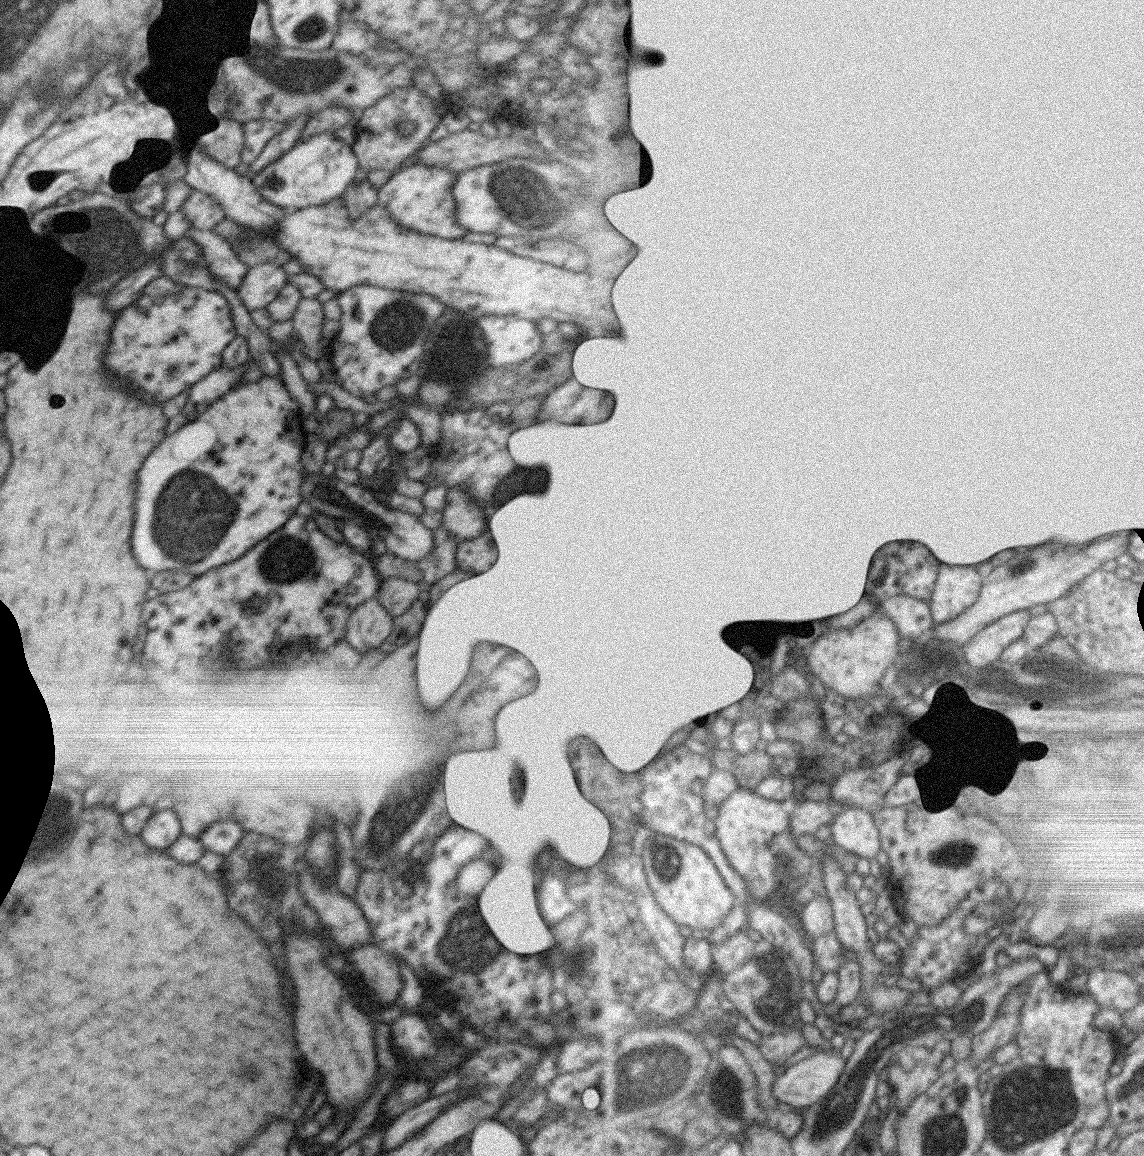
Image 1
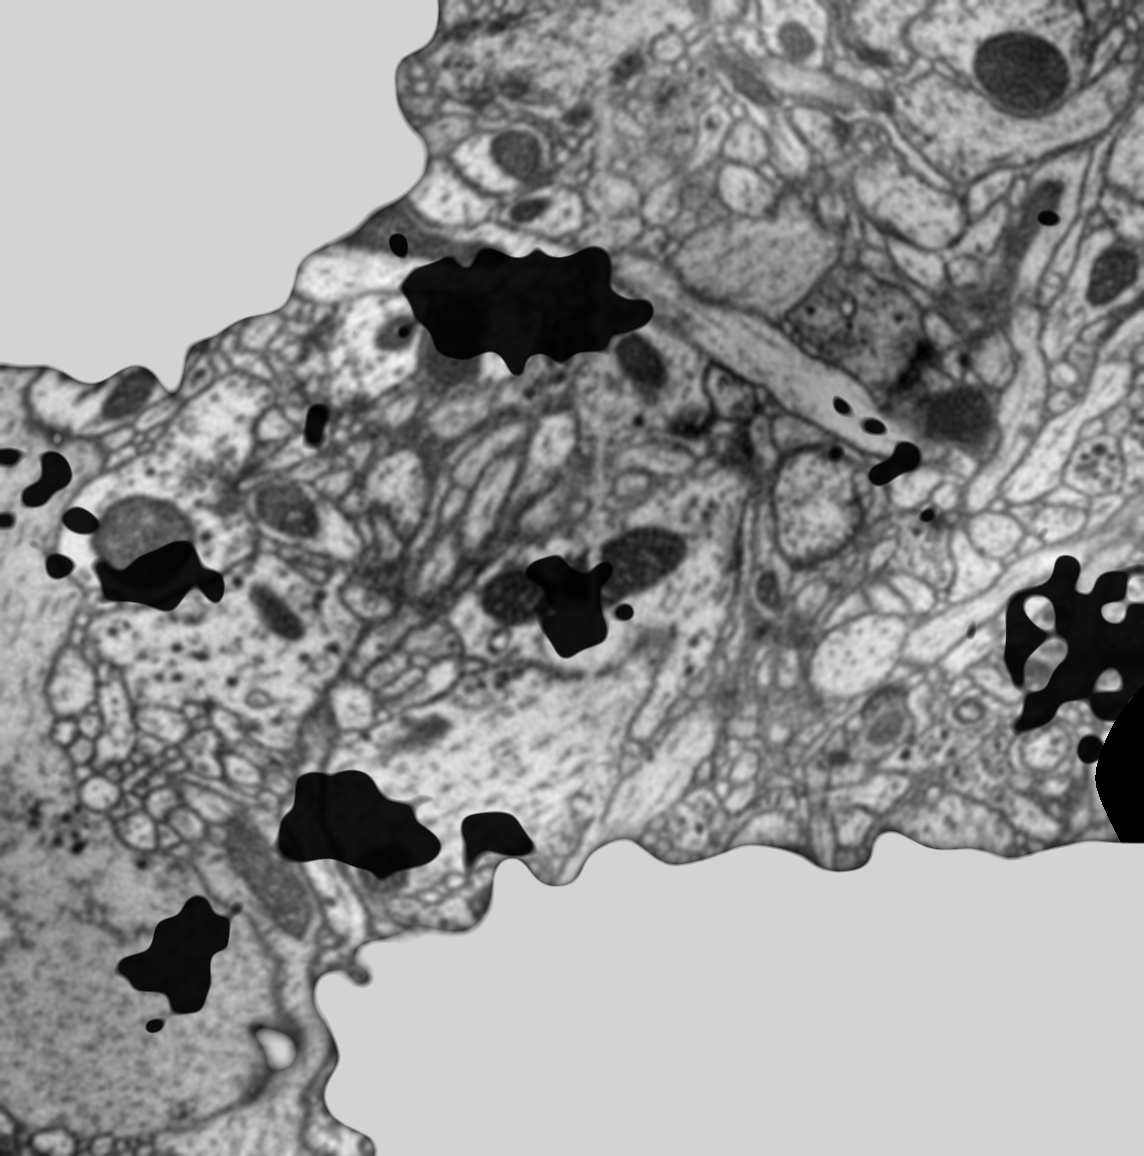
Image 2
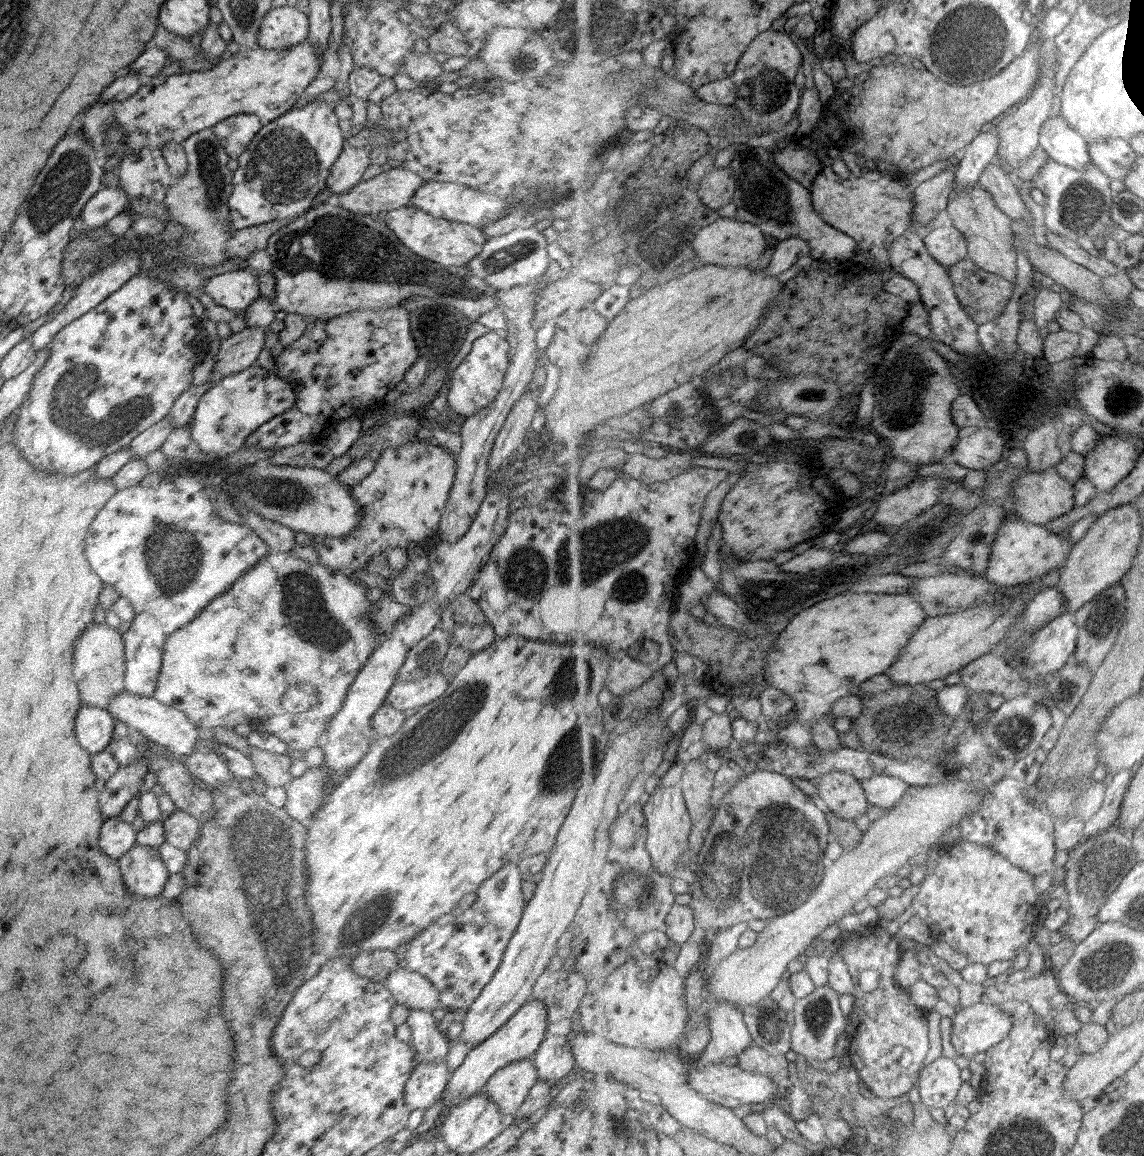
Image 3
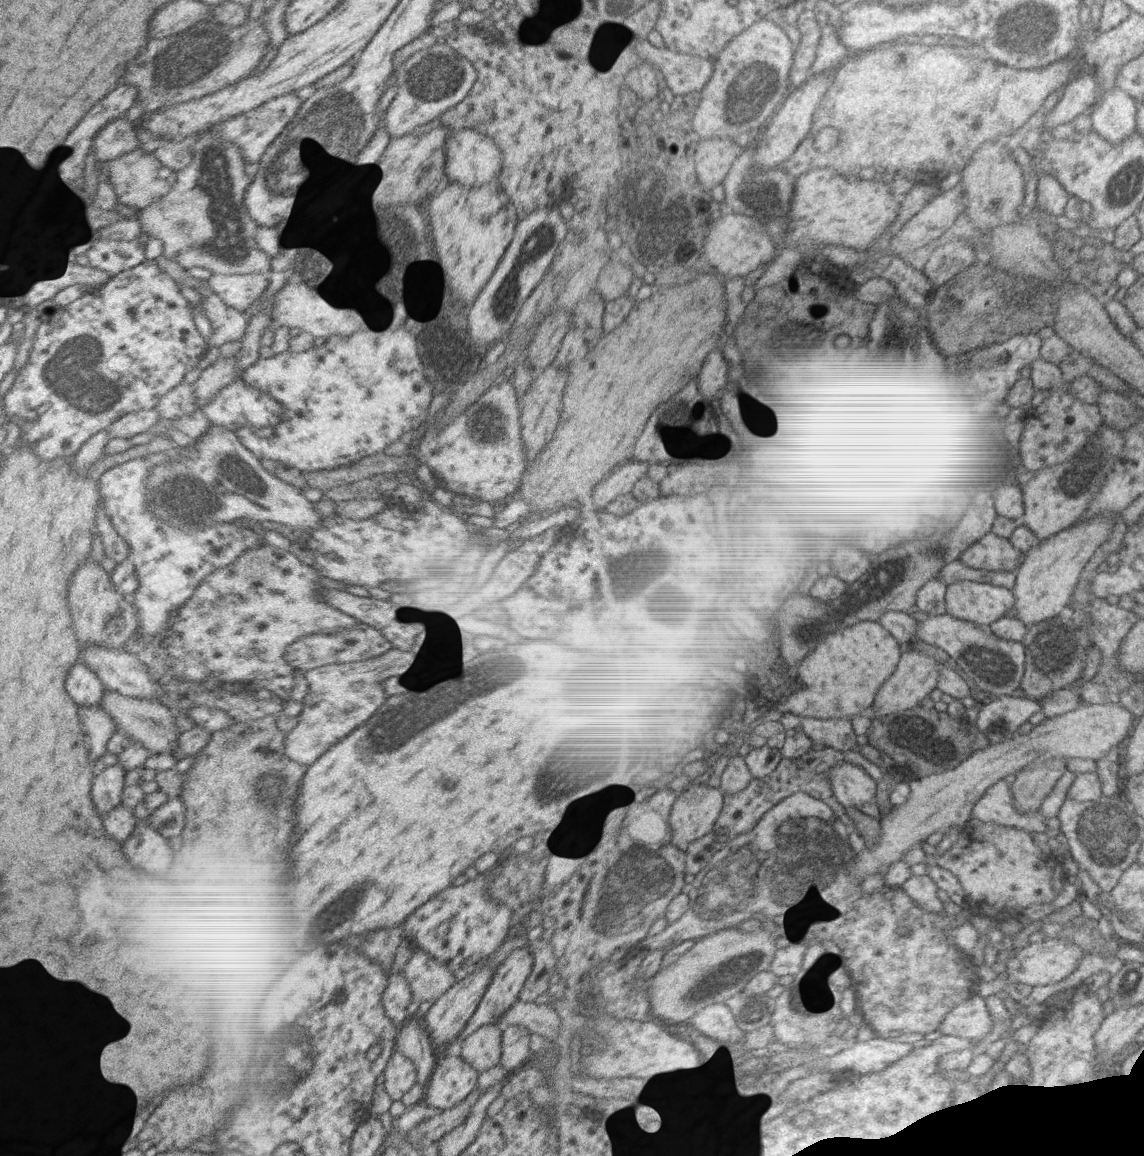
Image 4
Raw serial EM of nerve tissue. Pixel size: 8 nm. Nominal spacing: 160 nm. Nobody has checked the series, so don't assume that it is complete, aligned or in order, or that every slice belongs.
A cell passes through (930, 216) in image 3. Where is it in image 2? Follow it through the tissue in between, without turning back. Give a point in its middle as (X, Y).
(985, 194)

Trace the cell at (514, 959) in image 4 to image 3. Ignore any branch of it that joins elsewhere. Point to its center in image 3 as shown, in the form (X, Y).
(526, 1030)

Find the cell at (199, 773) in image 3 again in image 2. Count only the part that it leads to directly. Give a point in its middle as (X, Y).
(199, 751)

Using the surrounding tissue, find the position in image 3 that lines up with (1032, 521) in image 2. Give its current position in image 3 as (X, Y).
(1074, 472)

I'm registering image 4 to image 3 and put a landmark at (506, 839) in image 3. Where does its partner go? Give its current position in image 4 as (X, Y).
(526, 802)

